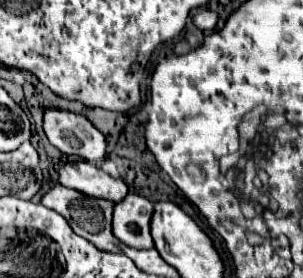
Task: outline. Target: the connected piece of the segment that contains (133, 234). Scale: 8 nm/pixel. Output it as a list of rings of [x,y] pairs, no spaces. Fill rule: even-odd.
[[[129,193],[115,203],[113,209],[113,235],[133,249],[151,249],[153,237],[149,231],[153,203],[137,193]]]

